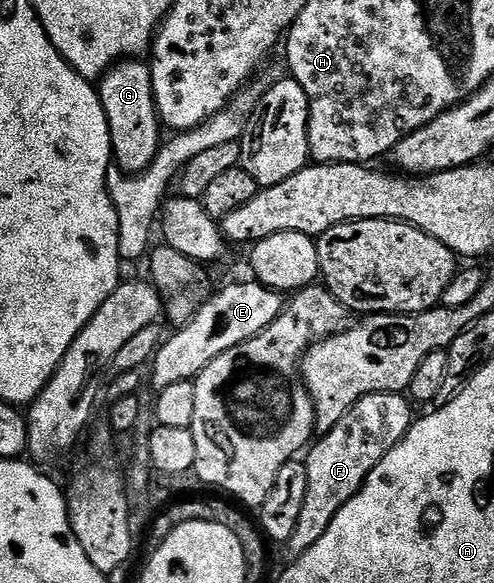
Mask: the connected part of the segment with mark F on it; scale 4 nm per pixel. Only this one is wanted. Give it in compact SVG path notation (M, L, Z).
M377 391L356 401L350 412L335 427L325 432L318 444L315 442L309 448L304 459L308 473L308 493L304 493L304 506L300 509L296 529L284 545L285 550L291 551L291 556L302 555L316 545L324 533L328 533L332 517L340 513L343 505L362 488L368 473L372 473L372 469L376 469L376 465L380 465L386 454L406 436L416 418L413 409L411 400L405 394Z

